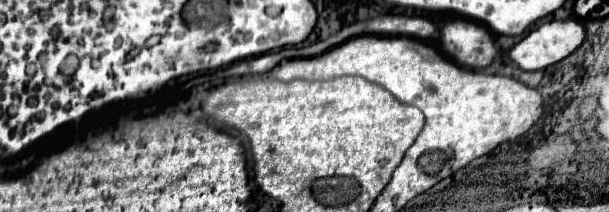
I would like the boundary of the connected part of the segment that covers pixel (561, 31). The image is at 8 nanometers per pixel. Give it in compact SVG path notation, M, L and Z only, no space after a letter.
M553 20L545 22L517 46L511 48L509 56L523 70L541 70L561 62L573 54L585 40L585 26L577 20Z

